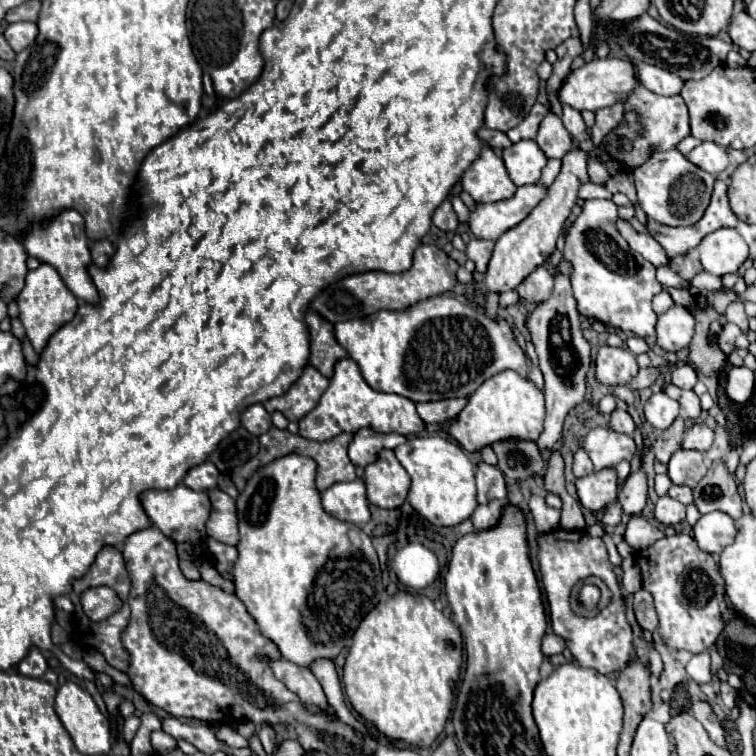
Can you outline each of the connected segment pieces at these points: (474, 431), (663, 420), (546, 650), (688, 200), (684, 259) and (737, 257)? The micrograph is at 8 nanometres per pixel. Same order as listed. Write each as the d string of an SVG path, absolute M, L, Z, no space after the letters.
M503 370L487 378L477 392L471 394L467 406L459 412L457 422L451 424L449 436L455 438L465 450L481 450L483 446L493 444L495 440L505 440L517 436L523 440L537 440L543 432L545 420L545 402L543 390L537 388L529 378L523 378L515 370Z
M655 392L647 404L645 404L645 418L651 426L655 426L657 430L665 430L673 424L673 420L681 414L679 410L681 406L677 404L677 400L669 398L665 392Z
M547 634L545 638L543 638L543 654L545 656L551 656L551 654L559 654L559 652L563 652L565 650L565 640L561 638L561 636L557 636L557 634Z
M667 150L655 152L645 164L635 168L633 180L639 196L639 206L649 218L667 226L689 226L695 224L709 206L715 176L689 162L679 150Z
M675 256L671 262L669 262L669 268L675 270L679 276L683 276L685 280L691 280L697 272L701 272L701 264L697 258L691 258L691 256Z
M719 228L705 236L697 246L705 272L713 276L725 276L739 270L747 260L747 244L735 228Z

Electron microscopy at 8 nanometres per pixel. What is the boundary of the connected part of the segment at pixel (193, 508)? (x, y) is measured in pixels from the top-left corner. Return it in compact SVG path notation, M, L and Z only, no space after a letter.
M179 484L173 490L147 490L141 494L141 504L151 520L153 526L157 526L167 538L175 542L189 542L189 544L201 544L205 538L205 520L211 512L211 500L207 492L195 492L187 488L185 484Z

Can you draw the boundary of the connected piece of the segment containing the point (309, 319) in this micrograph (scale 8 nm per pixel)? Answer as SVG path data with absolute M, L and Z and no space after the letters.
M307 312L305 316L309 338L311 338L311 356L309 364L317 368L325 378L333 376L333 364L347 356L347 352L337 344L333 336L333 326L327 320L321 320L315 312Z

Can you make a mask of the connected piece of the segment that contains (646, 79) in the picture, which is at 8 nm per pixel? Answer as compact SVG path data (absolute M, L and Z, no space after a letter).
M635 62L635 76L645 88L649 88L655 94L673 96L679 94L683 88L683 80L679 76L673 76L673 72L645 62Z

